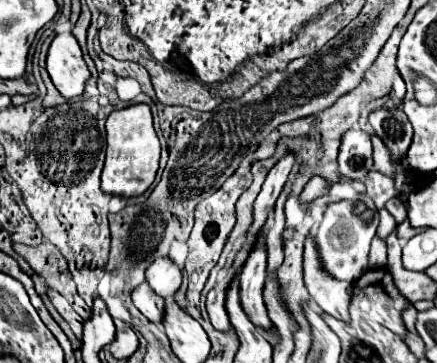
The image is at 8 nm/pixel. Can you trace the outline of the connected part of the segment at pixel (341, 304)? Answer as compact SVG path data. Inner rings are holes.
M308 234L304 242L304 282L310 296L324 312L346 322L350 320L348 304L352 284L324 274L324 268L320 266L320 252L316 250L316 240L312 234Z

